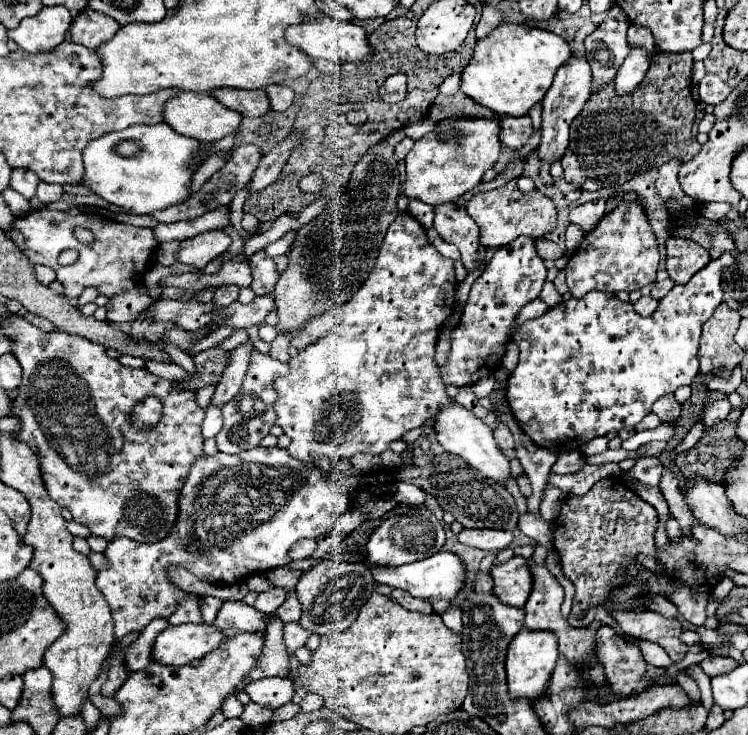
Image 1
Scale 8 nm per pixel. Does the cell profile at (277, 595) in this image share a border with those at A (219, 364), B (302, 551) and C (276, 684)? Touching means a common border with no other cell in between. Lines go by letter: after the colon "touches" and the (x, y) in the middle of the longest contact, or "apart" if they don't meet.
A: apart
B: apart
C: apart

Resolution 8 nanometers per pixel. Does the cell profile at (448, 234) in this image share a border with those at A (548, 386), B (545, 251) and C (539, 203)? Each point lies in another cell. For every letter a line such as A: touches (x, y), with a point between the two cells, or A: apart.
A: apart
B: apart
C: touches (476, 226)

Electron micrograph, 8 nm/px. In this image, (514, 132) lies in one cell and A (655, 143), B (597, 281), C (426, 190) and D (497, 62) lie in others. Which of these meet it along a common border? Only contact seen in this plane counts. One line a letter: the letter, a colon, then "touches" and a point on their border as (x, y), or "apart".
A: apart
B: apart
C: touches (499, 132)
D: touches (514, 116)

